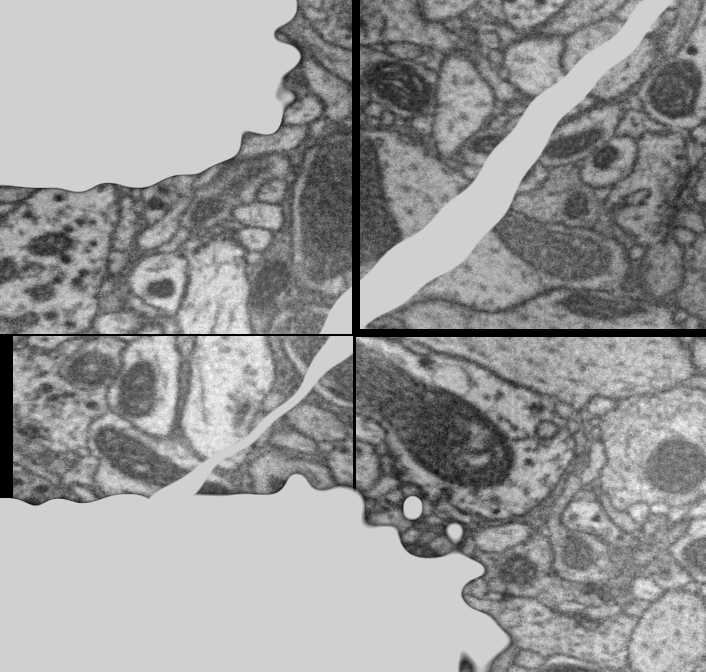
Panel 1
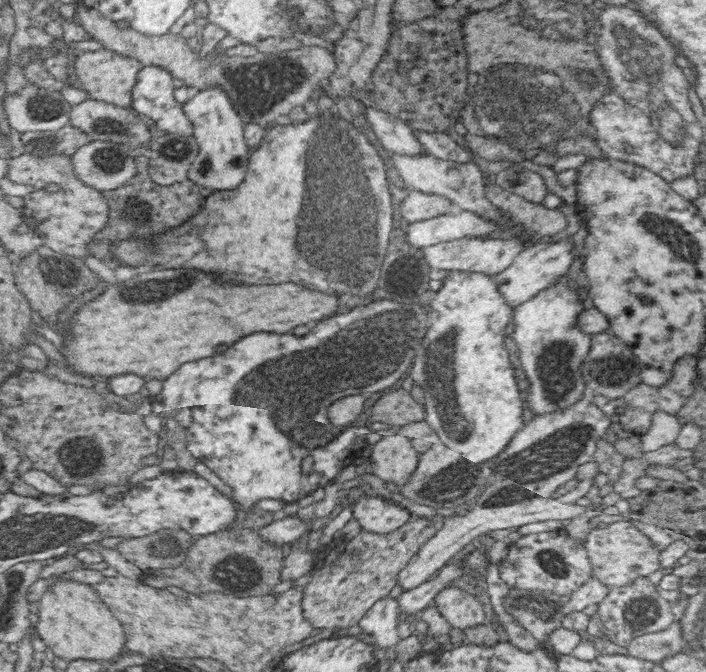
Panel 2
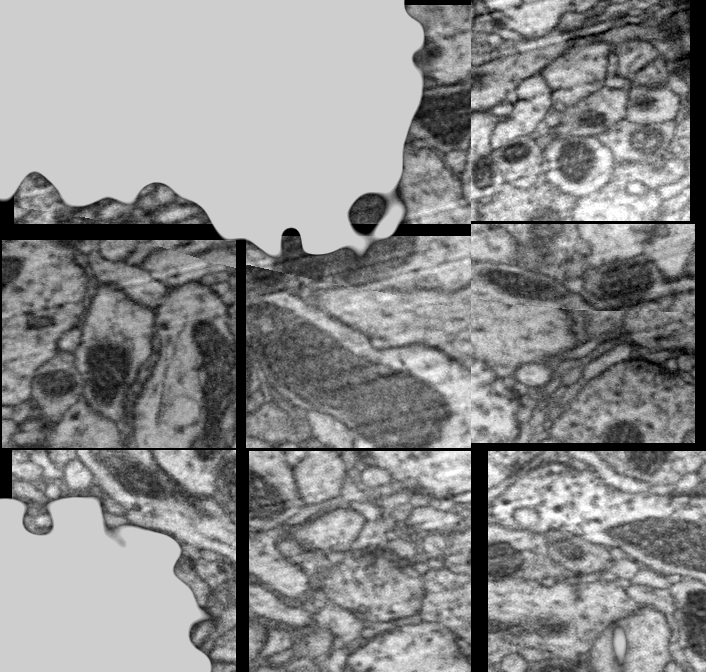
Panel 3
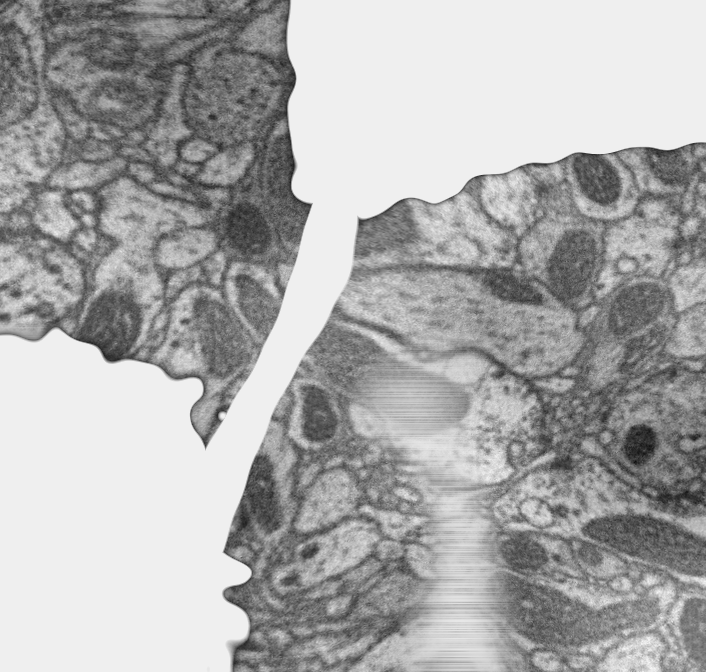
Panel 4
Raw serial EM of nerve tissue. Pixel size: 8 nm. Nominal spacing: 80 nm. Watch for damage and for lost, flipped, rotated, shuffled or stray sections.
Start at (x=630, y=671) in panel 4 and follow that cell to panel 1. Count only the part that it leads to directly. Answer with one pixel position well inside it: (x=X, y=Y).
(x=671, y=637)

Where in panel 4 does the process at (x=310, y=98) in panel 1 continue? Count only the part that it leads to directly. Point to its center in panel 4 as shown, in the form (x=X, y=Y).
(x=226, y=167)

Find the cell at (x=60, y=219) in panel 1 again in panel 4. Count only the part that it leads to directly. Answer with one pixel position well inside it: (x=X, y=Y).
(x=0, y=286)

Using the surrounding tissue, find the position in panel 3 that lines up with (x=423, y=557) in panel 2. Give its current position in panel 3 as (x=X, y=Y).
(x=294, y=579)

